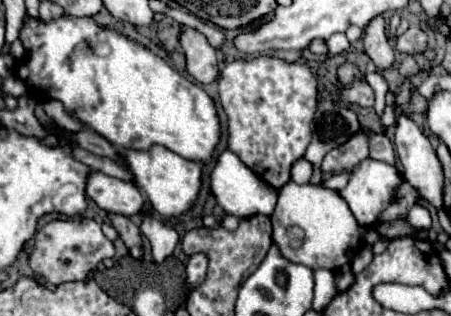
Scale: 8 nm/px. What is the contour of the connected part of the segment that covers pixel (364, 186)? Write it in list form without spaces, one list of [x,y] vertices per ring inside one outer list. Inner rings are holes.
[[[366,159],[354,167],[352,177],[340,195],[350,205],[358,223],[372,227],[378,213],[382,213],[394,201],[400,183],[402,177],[394,165]]]

